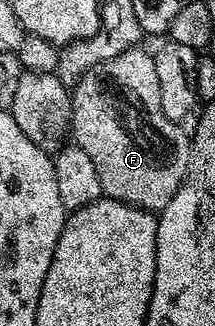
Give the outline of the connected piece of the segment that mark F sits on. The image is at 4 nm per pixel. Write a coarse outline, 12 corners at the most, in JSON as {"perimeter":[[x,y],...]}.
{"perimeter":[[129,48],[71,90],[101,191],[160,213],[191,140]]}

